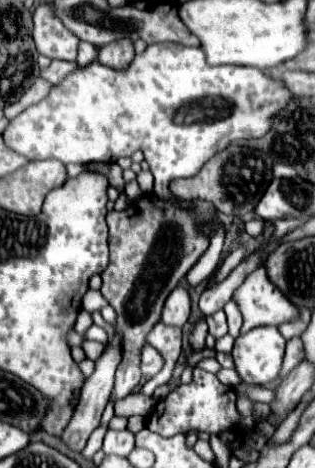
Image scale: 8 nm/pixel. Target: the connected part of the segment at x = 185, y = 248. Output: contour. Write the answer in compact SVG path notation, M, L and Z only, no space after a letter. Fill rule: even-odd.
M143 193L137 197L125 211L109 211L107 213L107 225L109 225L109 265L101 273L103 285L101 295L109 301L109 305L117 313L115 331L121 337L121 363L117 367L115 375L115 387L113 397L123 399L127 397L139 383L141 383L141 371L139 371L139 351L145 345L145 337L149 329L161 319L161 307L167 299L167 295L181 283L181 279L187 275L187 271L199 261L199 257L207 251L211 237L201 231L201 227L211 225L217 221L217 209L209 201L187 201L189 205L179 205L181 199L161 199L153 193Z

